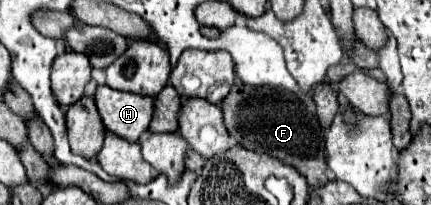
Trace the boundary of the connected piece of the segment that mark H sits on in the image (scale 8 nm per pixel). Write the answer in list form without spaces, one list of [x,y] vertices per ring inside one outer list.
[[[98,86],[94,98],[106,130],[128,142],[138,142],[140,134],[148,130],[154,114],[154,98],[116,92],[110,86]]]

